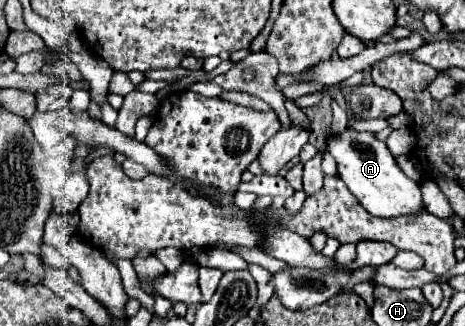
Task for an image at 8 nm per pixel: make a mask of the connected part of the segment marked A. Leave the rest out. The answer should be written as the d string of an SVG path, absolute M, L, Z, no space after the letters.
M346 131L340 137L328 135L326 149L338 161L338 175L354 193L358 203L376 217L400 217L400 215L418 215L424 209L420 183L412 181L398 167L394 157L390 155L386 143L378 141L374 133L356 133Z

